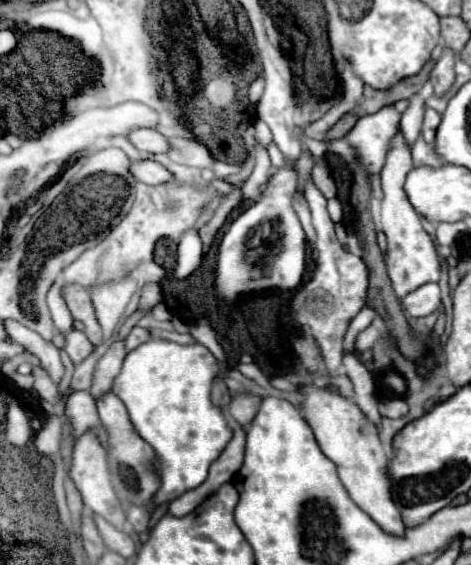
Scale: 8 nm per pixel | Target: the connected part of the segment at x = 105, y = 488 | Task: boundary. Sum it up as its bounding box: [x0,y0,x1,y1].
[69,432,125,528]

